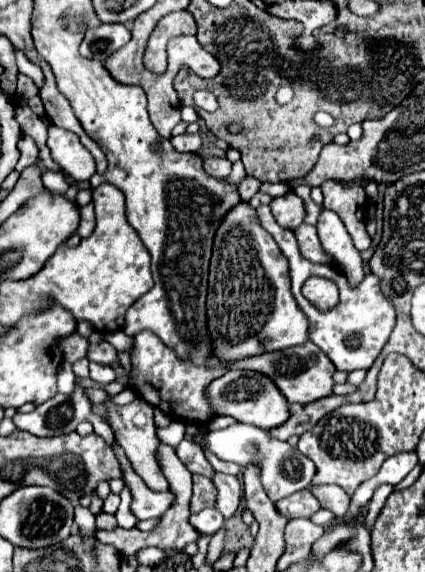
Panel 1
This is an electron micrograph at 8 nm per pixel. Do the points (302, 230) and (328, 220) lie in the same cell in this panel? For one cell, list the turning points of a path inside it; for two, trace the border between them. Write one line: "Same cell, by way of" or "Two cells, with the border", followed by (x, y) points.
Two cells, with the border (315, 225), (323, 250), (327, 252), (330, 256), (332, 256), (332, 258), (336, 261), (336, 266)

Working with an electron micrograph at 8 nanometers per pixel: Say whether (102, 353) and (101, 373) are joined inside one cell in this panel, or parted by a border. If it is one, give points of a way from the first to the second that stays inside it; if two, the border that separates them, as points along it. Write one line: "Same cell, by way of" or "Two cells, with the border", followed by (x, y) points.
Two cells, with the border (89, 362), (98, 362), (98, 364), (107, 364), (108, 366), (114, 367)

